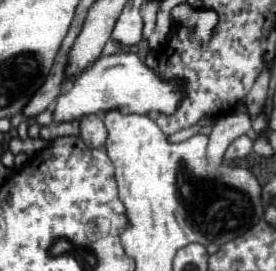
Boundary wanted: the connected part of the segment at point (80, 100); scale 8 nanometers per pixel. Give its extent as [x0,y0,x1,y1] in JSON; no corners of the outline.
[53,53,185,121]

